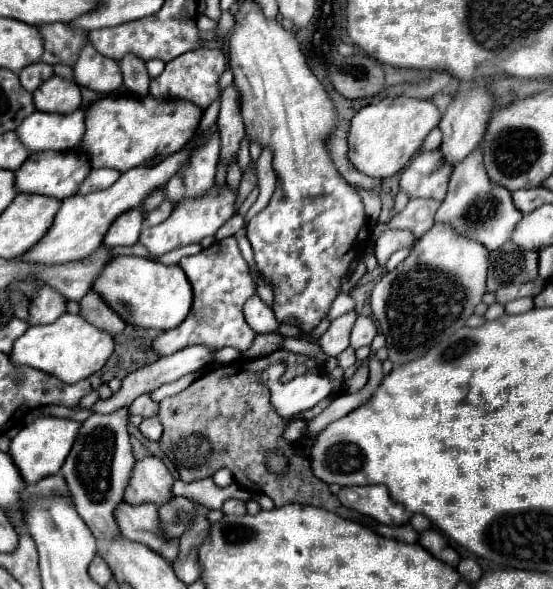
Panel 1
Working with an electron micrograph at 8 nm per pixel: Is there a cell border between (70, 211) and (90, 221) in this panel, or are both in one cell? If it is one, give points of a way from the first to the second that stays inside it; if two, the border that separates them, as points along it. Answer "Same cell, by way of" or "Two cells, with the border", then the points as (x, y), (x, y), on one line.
Same cell, by way of (76, 224)

